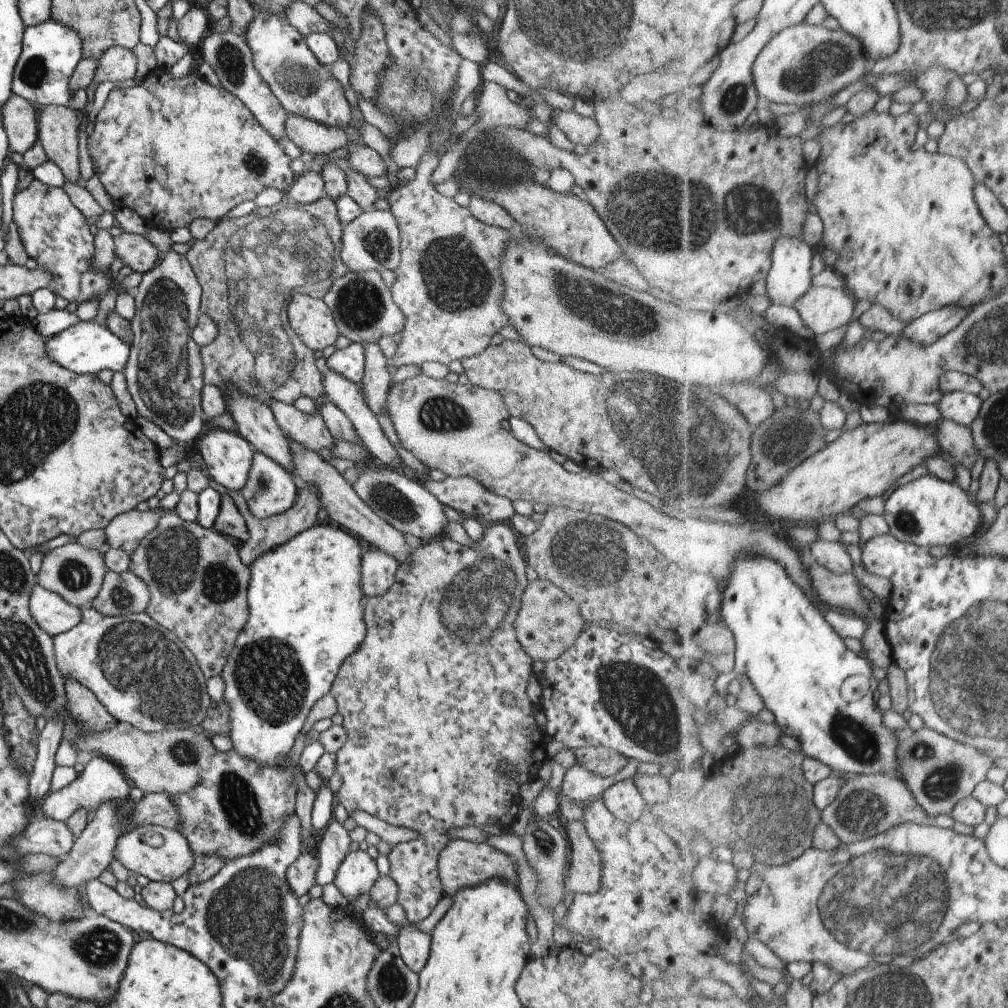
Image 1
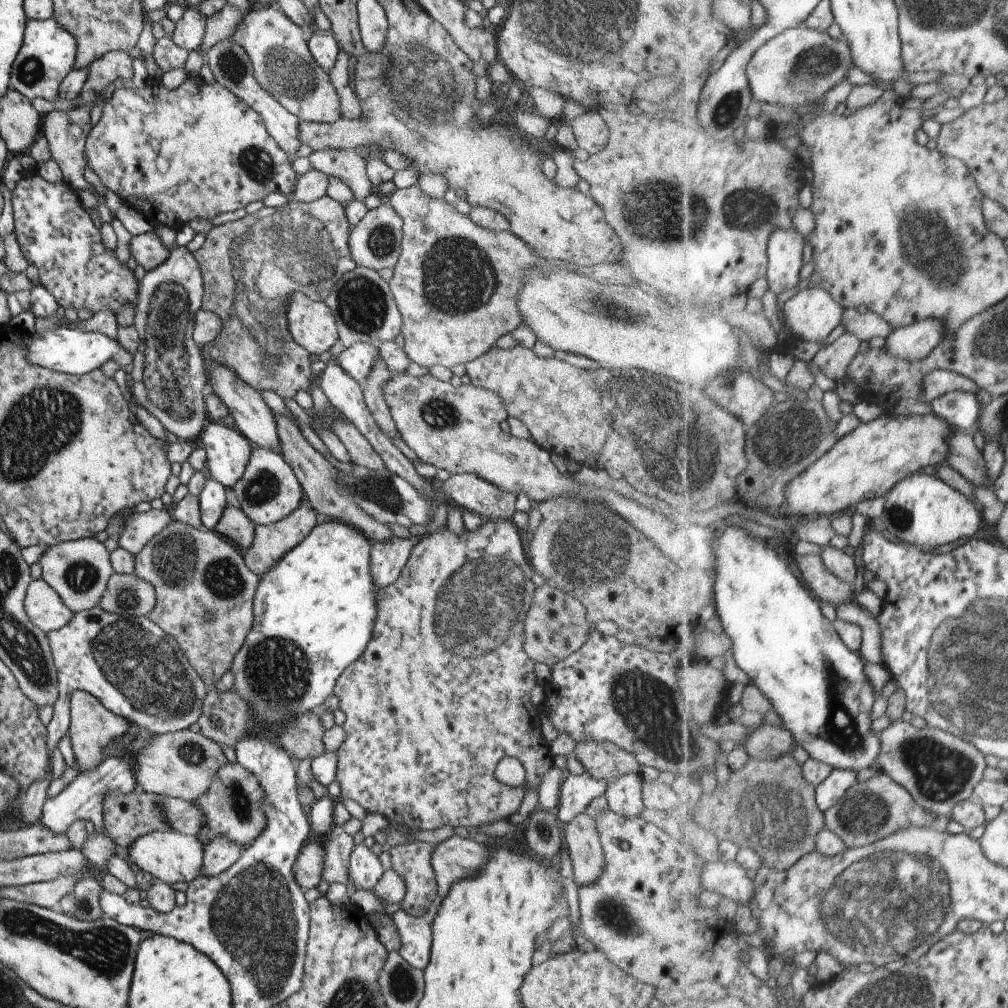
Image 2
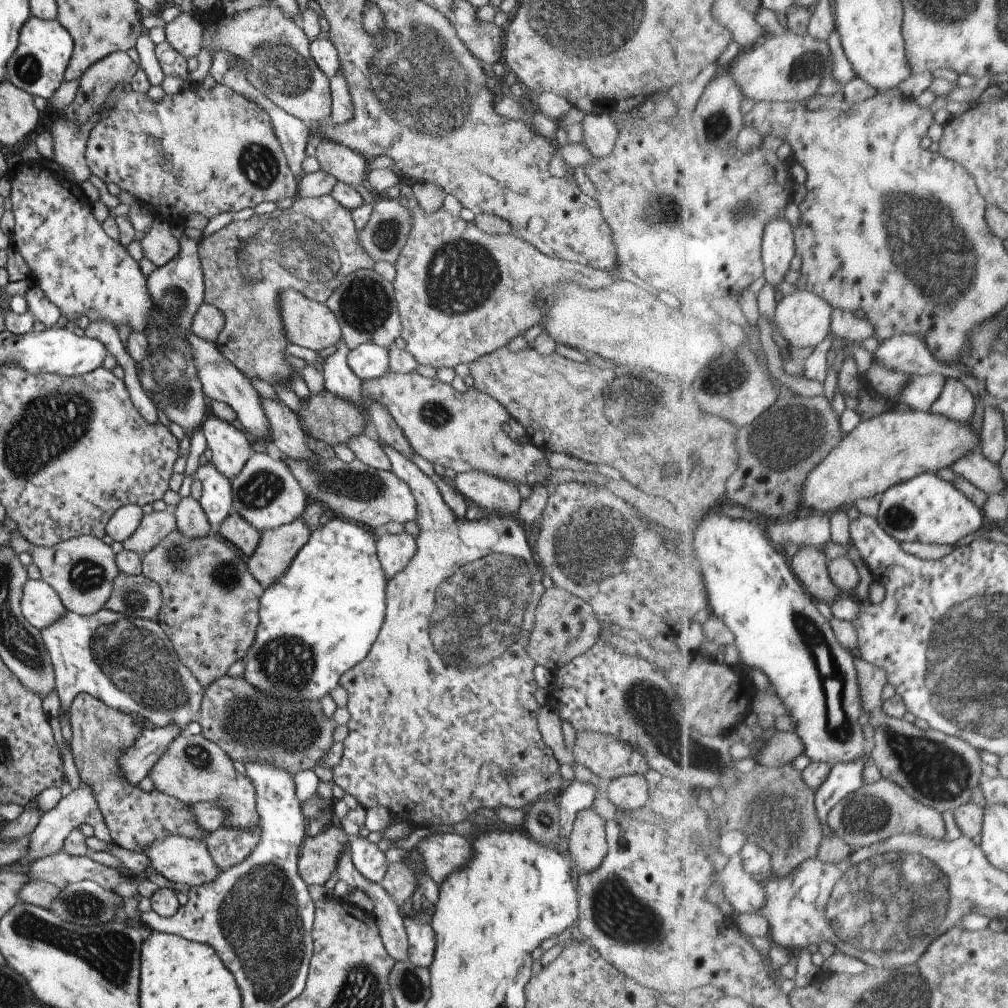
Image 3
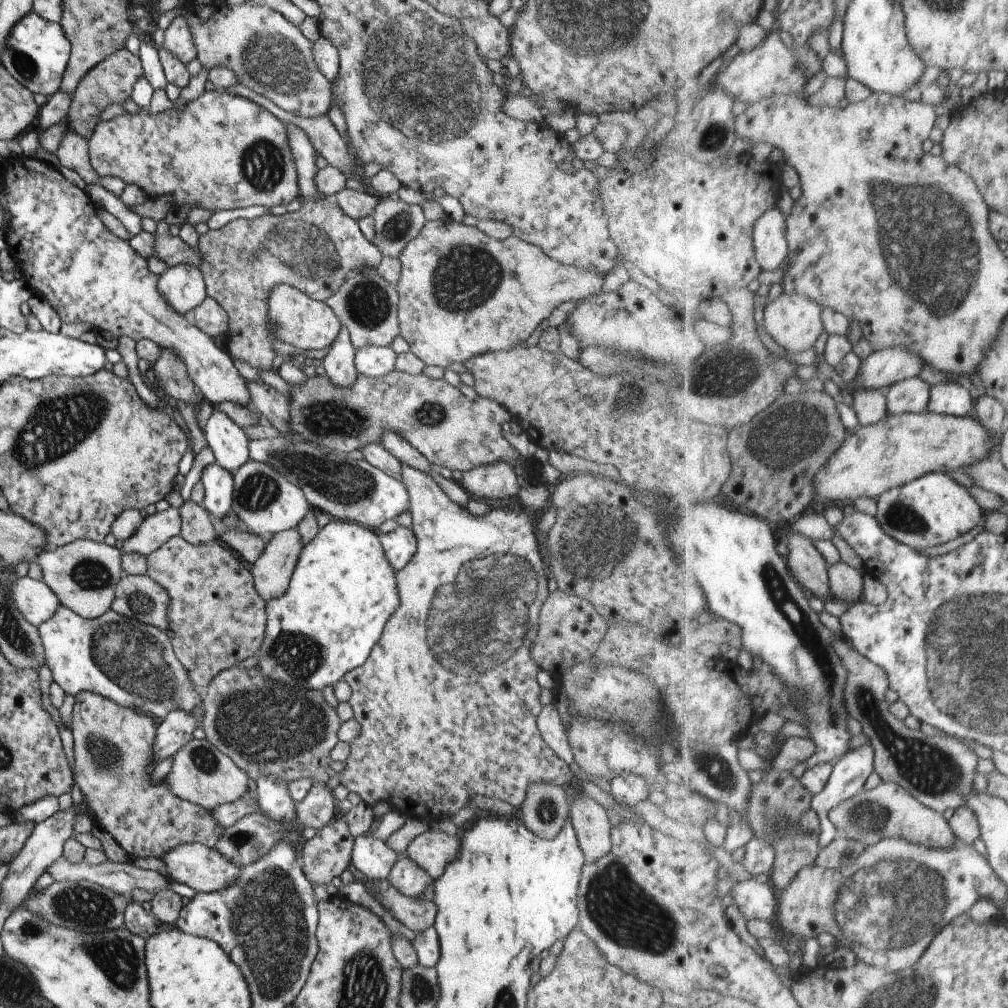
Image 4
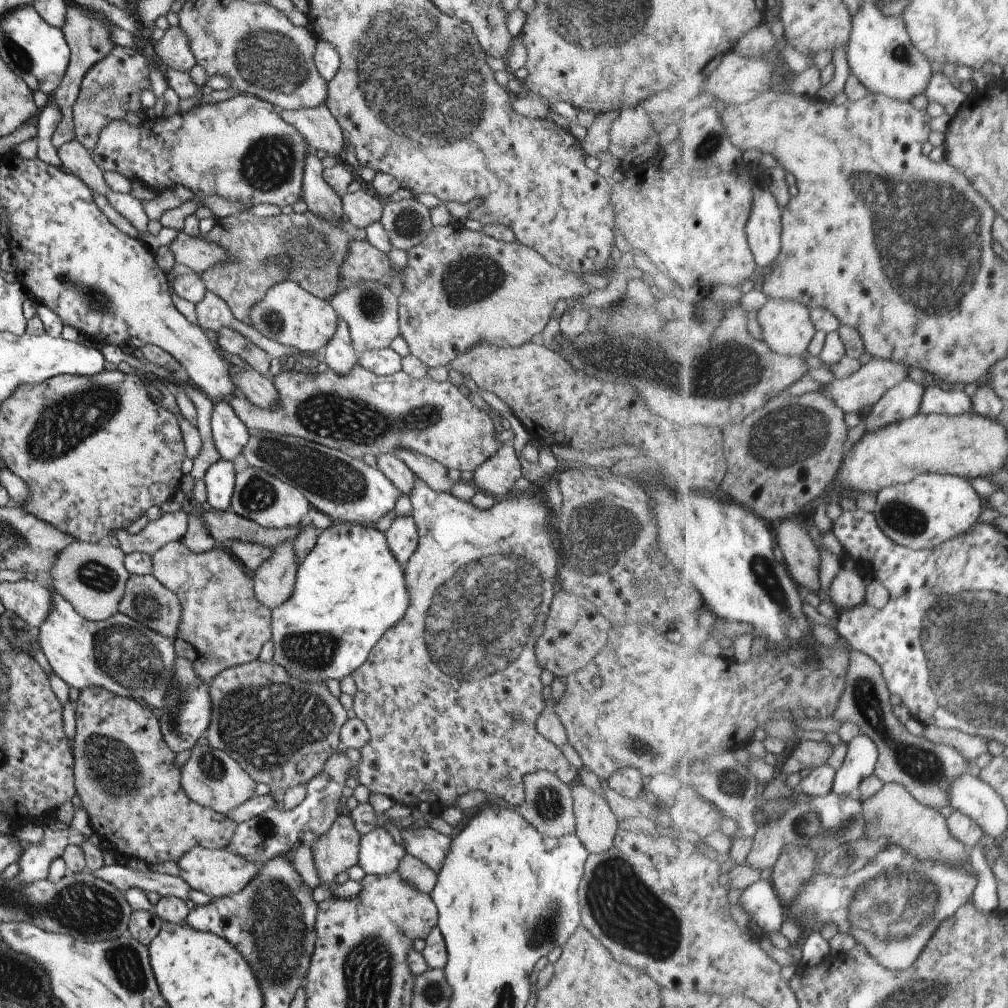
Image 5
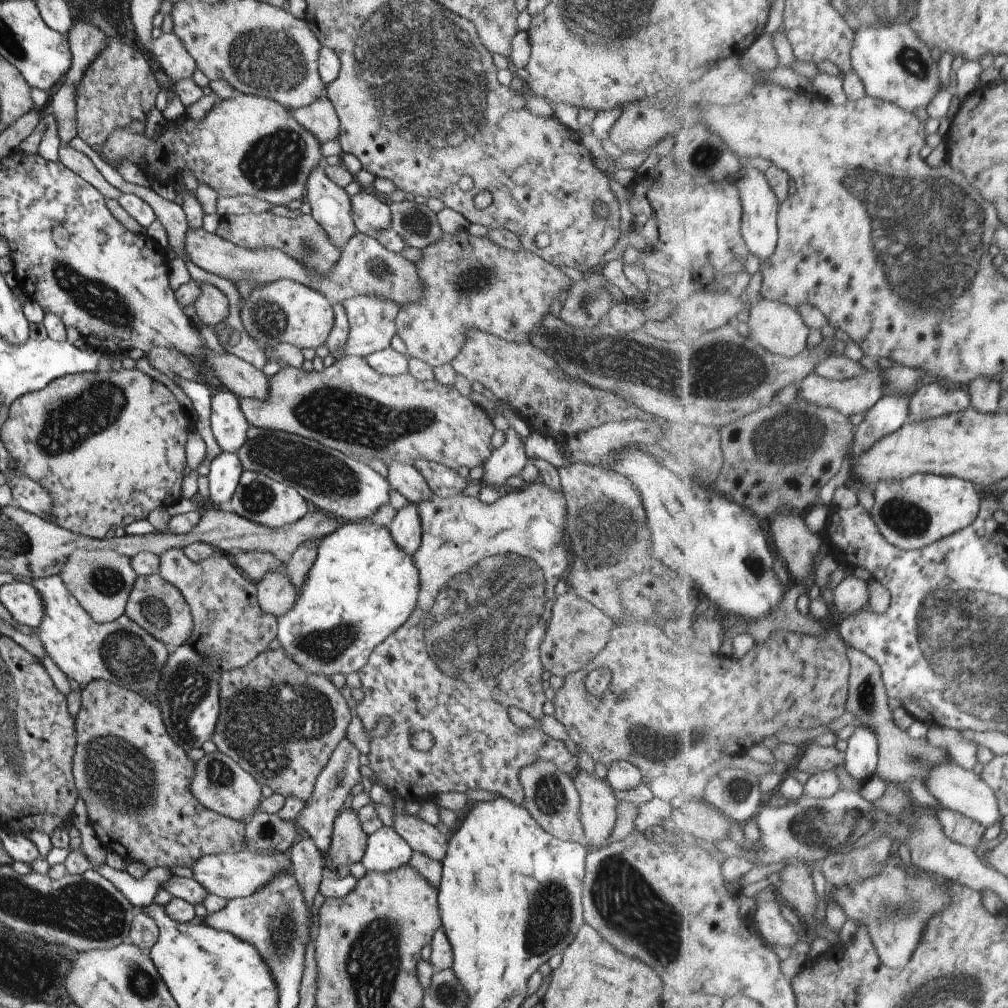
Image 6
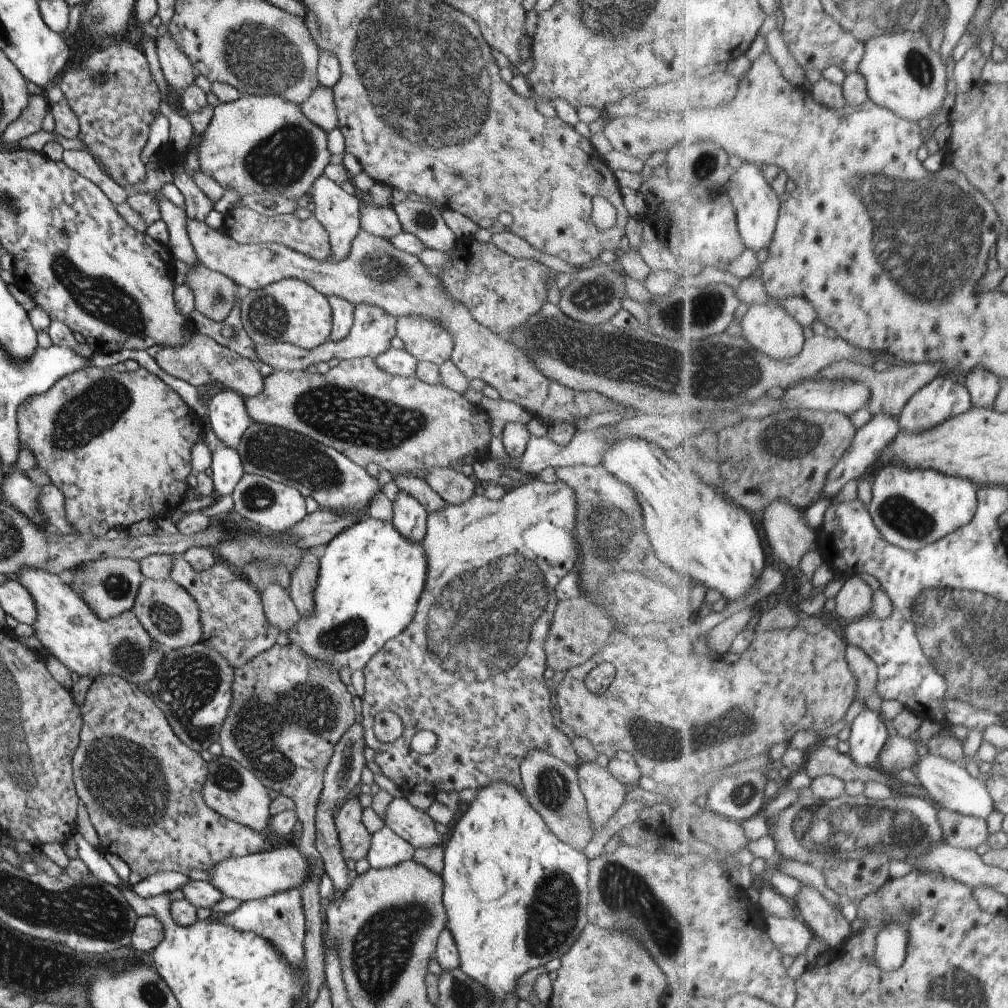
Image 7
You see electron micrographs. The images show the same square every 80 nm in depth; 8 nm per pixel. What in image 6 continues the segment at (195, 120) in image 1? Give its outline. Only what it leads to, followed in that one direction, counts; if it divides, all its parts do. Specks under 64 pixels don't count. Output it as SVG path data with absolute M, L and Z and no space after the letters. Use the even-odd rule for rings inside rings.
M236 93L230 99L215 102L201 122L193 122L183 117L183 122L175 120L158 132L153 140L143 133L130 133L127 128L116 129L104 141L100 157L113 168L122 158L133 161L153 181L173 182L183 170L191 170L198 184L206 184L219 197L249 195L259 197L274 205L287 205L291 200L303 198L305 183L309 173L324 163L319 151L320 142L303 128L276 100L262 96Z

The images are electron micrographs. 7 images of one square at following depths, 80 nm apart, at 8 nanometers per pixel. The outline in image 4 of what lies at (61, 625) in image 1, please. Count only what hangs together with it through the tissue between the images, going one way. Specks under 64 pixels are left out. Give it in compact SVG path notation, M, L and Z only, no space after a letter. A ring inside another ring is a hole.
M27 576L15 579L6 588L6 594L14 608L34 627L46 621L59 605L53 591L42 580L33 580Z

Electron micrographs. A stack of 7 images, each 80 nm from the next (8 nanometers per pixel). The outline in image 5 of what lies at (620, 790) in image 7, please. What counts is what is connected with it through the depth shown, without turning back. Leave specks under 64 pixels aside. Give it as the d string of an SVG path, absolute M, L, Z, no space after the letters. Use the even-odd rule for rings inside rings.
M583 783L572 786L574 834L588 854L609 850L618 828L604 793L603 789L594 791Z

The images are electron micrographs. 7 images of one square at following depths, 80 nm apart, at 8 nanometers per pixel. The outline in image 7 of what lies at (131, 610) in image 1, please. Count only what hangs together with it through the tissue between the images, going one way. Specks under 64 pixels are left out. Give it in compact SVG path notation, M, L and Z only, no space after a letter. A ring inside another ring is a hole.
M169 577L164 579L142 578L131 610L149 638L163 649L178 649L198 643L202 638L200 610L194 598Z

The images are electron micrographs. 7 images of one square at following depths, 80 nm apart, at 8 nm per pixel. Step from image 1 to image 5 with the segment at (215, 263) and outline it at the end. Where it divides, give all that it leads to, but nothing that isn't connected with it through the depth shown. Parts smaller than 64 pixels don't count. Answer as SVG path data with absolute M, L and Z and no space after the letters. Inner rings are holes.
M309 210L274 217L258 217L243 211L221 217L202 237L221 245L228 252L228 258L221 265L200 273L204 287L220 296L237 320L249 325L250 306L258 303L265 292L279 282L291 280L305 292L322 299L335 294L338 268L348 251L348 244L353 239L363 239L364 232L351 227L343 219L331 225ZM271 257L277 257L280 262L267 263Z

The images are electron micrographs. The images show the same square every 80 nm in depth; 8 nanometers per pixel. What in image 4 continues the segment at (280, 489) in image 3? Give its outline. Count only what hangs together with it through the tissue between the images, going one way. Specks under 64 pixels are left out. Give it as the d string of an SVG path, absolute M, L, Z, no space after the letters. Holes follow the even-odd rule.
M249 461L243 463L232 475L232 501L230 512L258 536L268 537L292 529L311 512L311 506L297 485L291 484L280 472L268 464Z

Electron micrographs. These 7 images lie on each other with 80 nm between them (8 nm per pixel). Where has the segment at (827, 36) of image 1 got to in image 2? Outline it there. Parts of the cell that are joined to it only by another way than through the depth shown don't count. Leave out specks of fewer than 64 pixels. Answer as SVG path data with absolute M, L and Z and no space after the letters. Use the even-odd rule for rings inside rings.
M803 23L759 48L746 73L754 100L760 104L808 105L829 97L829 90L846 80L846 72L854 65L852 58L847 38L813 30Z

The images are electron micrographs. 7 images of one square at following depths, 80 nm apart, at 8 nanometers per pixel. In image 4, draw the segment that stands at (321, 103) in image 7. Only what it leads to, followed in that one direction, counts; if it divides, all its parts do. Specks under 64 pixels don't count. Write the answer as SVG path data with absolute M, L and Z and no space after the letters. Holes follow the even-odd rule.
M233 83L231 86L228 86L223 90L224 93L226 92L229 95L239 95L255 102L257 105L263 107L263 109L273 114L273 116L278 118L282 123L296 126L299 130L302 130L305 133L305 136L311 143L314 151L317 152L317 154L320 154L319 156L323 157L328 162L330 167L339 169L342 172L342 175L346 176L346 180L356 176L356 169L354 164L357 164L358 160L355 158L355 156L351 156L347 153L345 142L341 139L339 132L335 129L335 126L333 126L333 124L329 121L326 113L312 117L292 115L290 112L284 111L282 108L275 106L271 100L267 100L267 98L263 98L263 96L255 94L253 90L249 90L249 88L245 88L245 86L241 86L239 83Z

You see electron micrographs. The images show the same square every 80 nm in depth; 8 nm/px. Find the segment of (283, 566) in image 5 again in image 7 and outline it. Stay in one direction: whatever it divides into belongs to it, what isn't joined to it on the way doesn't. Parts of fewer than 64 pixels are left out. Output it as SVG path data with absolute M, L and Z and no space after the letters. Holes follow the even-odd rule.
M269 585L260 594L265 618L280 631L291 629L300 616L287 591L279 585Z

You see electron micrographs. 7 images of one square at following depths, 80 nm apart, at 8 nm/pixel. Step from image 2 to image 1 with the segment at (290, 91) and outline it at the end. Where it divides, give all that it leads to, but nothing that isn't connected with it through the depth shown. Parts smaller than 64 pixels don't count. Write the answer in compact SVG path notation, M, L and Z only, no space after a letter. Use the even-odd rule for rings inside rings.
M256 11L255 18L241 36L251 50L255 70L285 113L313 120L329 128L345 128L347 124L353 124L351 106L341 84L333 78L328 68L317 62L309 48L306 48L304 38L283 17Z

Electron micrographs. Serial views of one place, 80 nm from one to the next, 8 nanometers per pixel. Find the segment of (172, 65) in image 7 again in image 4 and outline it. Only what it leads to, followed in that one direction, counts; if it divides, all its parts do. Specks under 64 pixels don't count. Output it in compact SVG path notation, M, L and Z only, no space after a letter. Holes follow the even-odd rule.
M182 16L177 17L164 30L164 39L160 46L185 65L196 58L196 50L188 24Z

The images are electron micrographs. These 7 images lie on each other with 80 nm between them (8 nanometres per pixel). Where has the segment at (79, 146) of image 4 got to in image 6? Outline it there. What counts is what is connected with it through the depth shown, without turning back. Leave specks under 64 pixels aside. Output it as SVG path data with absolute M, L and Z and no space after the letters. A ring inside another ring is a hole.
M61 145L58 150L58 160L65 168L78 174L85 182L96 188L106 199L116 199L121 194L101 176L91 159L80 151Z

